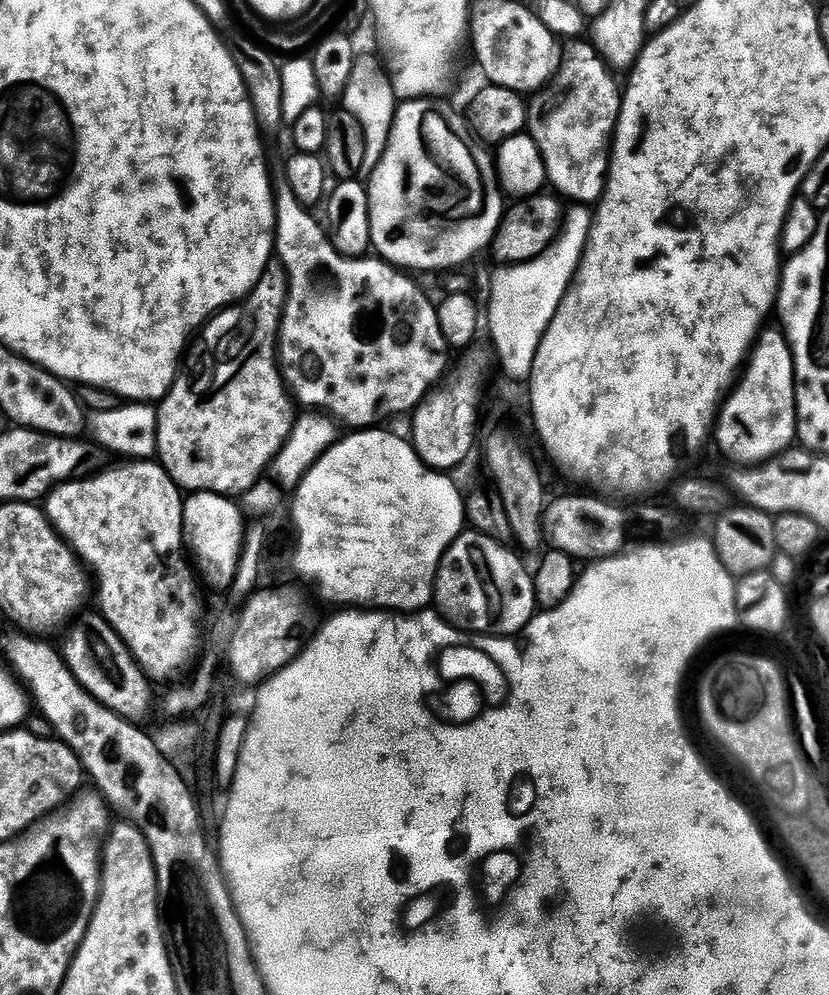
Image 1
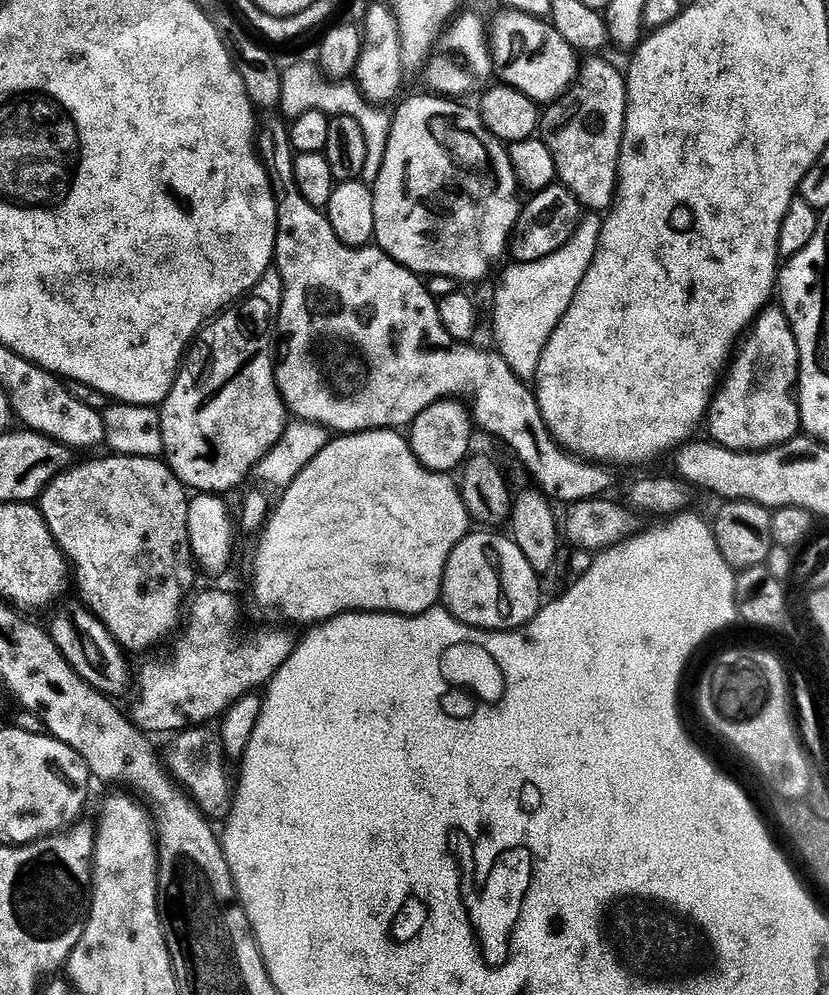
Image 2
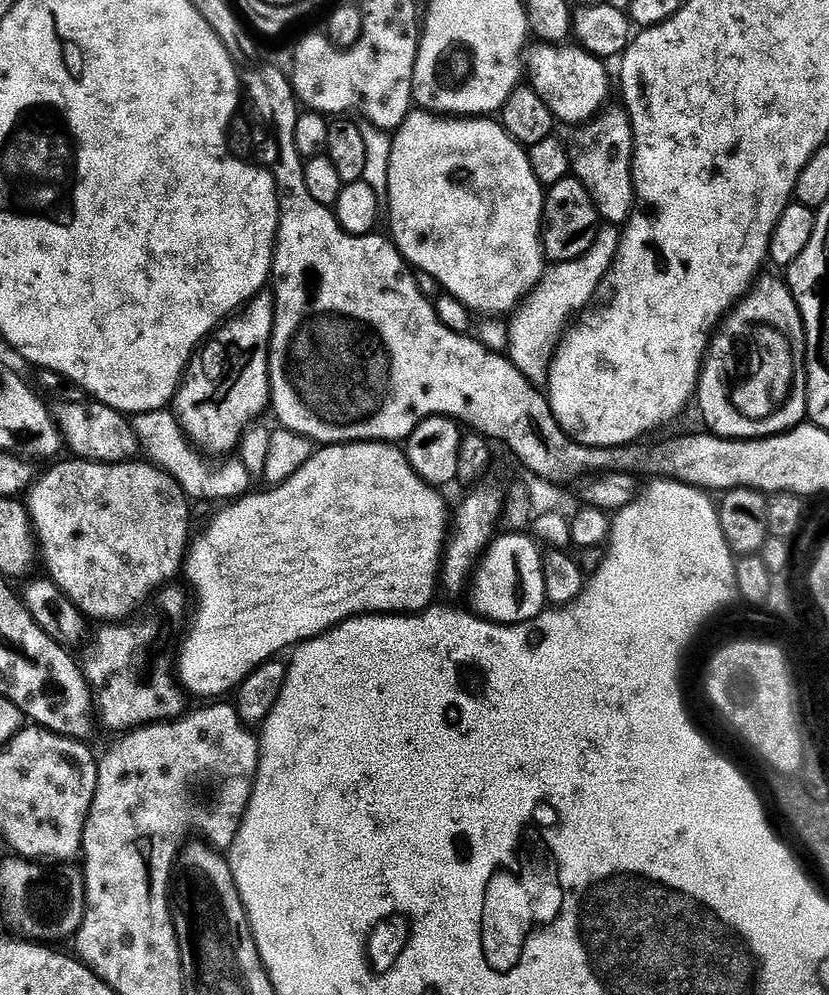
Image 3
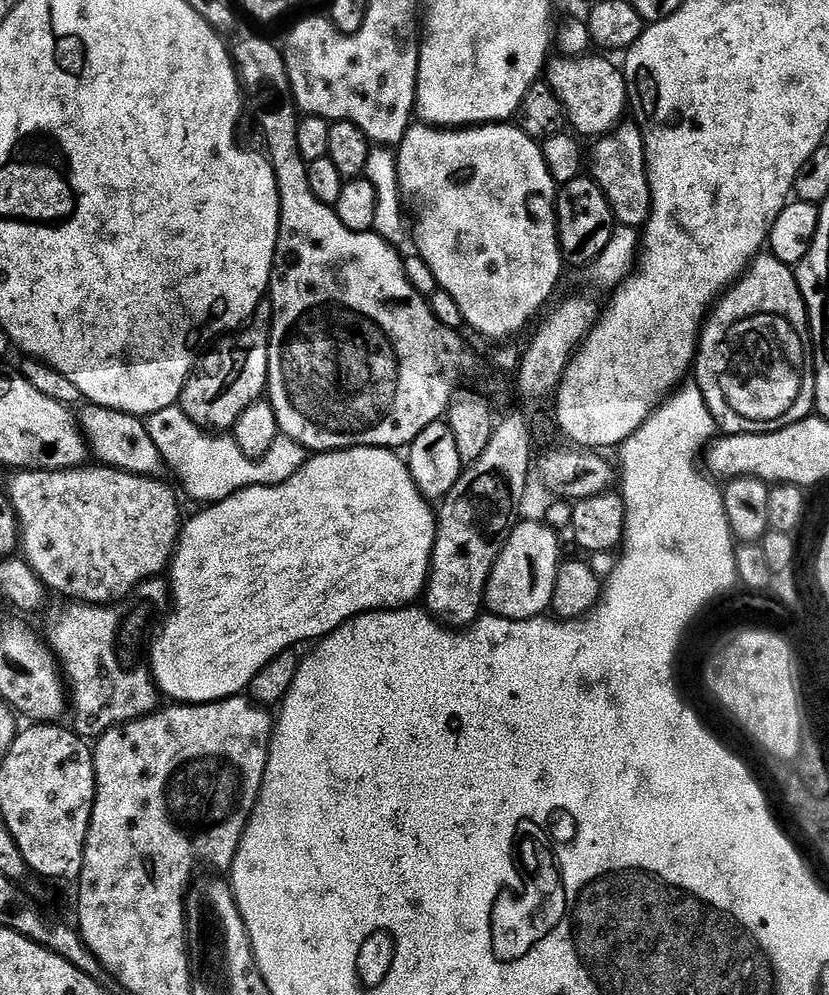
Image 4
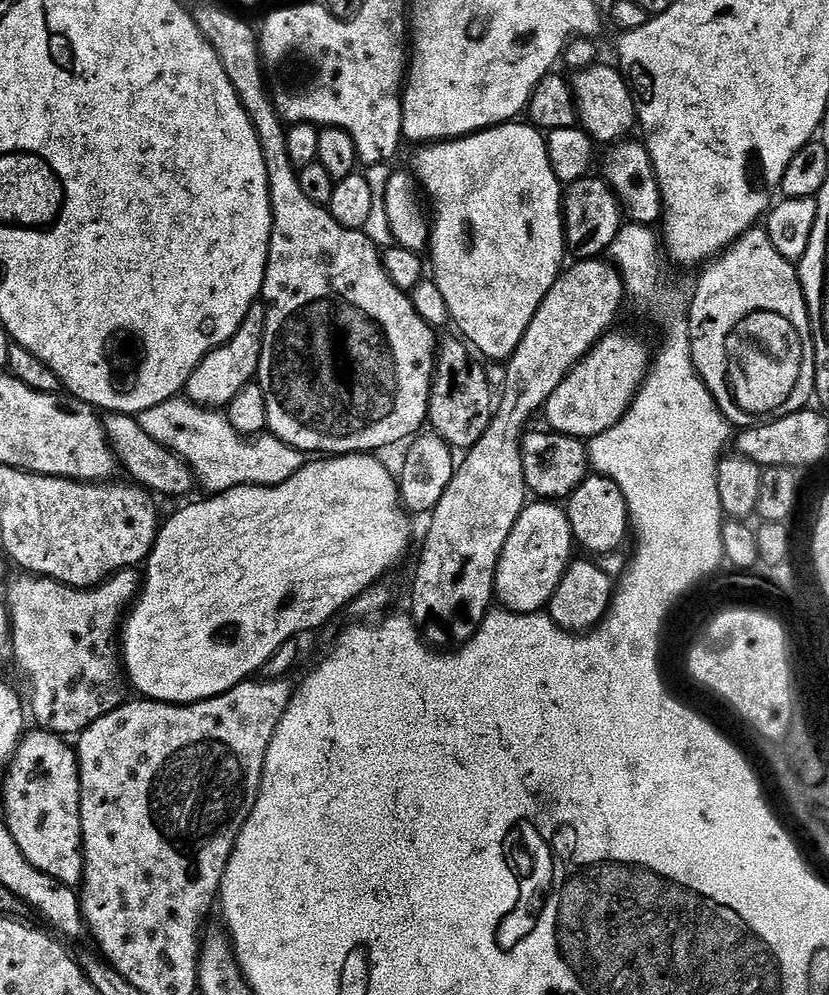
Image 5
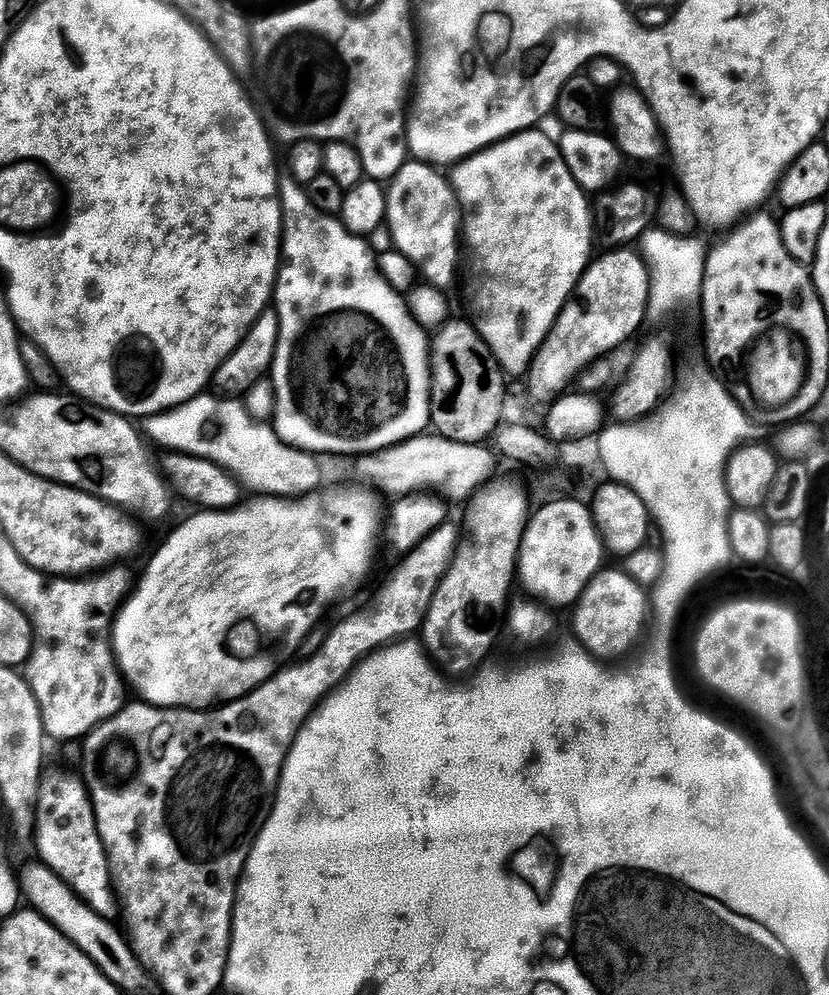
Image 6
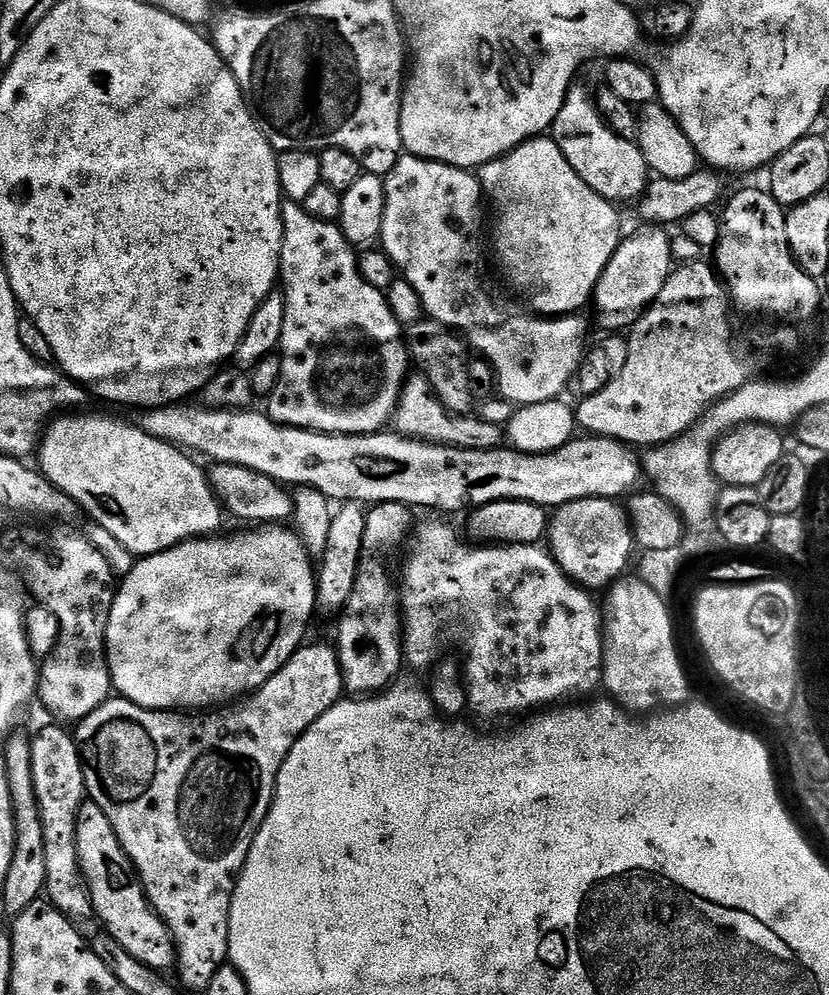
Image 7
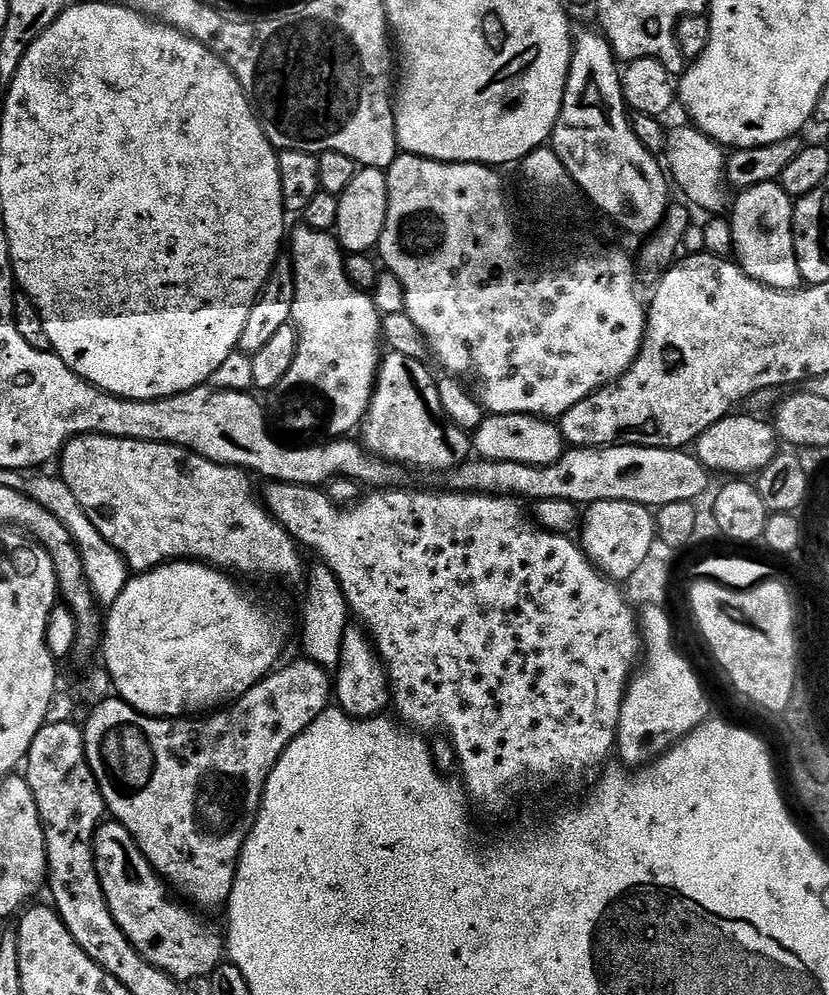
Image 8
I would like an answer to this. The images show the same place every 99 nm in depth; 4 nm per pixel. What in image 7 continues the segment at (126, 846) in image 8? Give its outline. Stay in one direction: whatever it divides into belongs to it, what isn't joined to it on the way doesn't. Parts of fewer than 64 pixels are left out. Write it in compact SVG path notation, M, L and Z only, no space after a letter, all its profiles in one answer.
M88 802L85 803L84 807L80 810L80 819L76 821L76 849L78 850L78 862L80 863L80 875L84 877L84 884L88 888L88 893L92 899L92 911L95 919L100 919L104 923L103 931L107 935L111 936L114 942L118 942L118 946L122 946L122 950L126 950L126 954L130 954L130 958L134 958L138 962L142 962L146 967L153 968L156 972L161 974L167 973L167 968L170 970L176 968L176 947L172 941L172 935L170 930L166 926L166 922L162 922L162 918L152 908L151 902L148 897L144 894L144 887L140 881L140 875L136 873L136 867L130 862L130 858L126 854L126 850L122 850L122 846L118 842L118 836L114 834L114 826L110 826L110 818L106 818L106 814L102 814L102 810L97 804Z

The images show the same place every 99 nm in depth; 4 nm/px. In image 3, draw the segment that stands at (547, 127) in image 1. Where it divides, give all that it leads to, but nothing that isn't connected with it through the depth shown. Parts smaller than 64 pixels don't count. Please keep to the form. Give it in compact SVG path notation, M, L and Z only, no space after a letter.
M605 107L591 120L579 125L568 148L570 172L588 187L601 221L623 226L636 202L632 185L632 119L623 107Z

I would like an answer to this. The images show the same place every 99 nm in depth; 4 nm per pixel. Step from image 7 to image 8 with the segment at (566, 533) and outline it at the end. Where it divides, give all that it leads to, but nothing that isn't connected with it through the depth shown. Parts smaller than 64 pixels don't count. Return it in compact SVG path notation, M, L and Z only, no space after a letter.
M600 500L587 505L582 516L582 527L578 540L589 560L613 582L627 582L634 570L641 566L651 547L658 540L656 517L653 509L645 504L622 502L621 500Z

